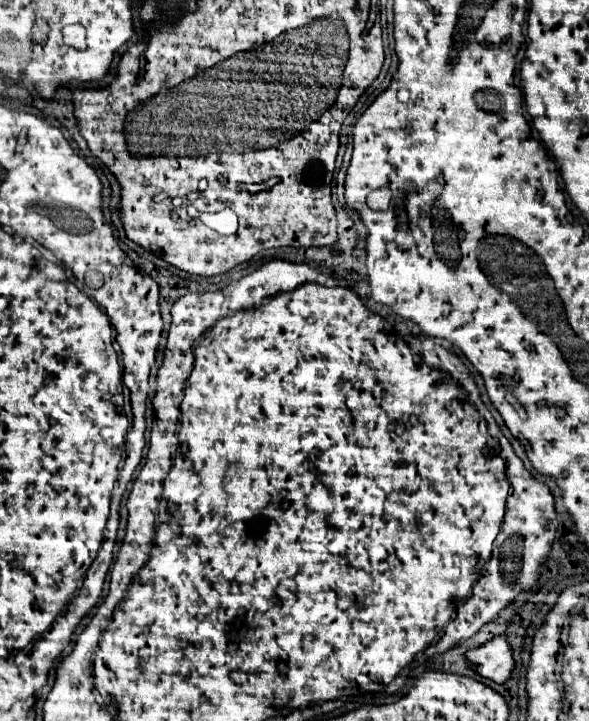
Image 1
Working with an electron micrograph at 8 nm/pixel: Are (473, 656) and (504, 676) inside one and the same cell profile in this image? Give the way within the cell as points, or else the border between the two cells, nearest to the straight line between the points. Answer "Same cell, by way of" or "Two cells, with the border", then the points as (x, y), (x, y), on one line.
Same cell, by way of (492, 651), (505, 666)

